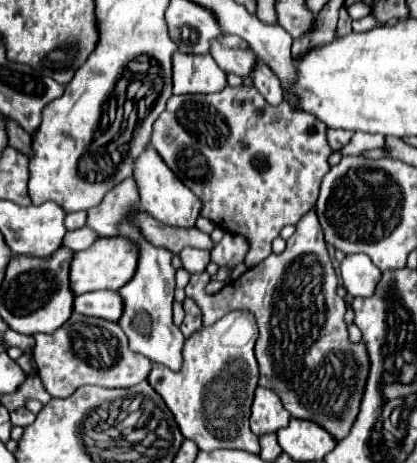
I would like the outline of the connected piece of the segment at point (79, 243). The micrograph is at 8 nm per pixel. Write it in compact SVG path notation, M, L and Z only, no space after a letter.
M82 227L82 229L76 229L76 231L68 231L64 235L62 247L72 249L72 251L82 251L82 249L88 249L94 239L96 239L96 235L90 233L90 229L84 229Z

